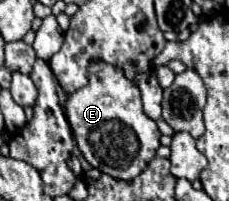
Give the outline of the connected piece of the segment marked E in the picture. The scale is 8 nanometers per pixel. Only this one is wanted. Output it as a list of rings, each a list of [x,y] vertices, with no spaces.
[[[92,59],[88,65],[88,85],[76,89],[72,95],[66,95],[64,111],[78,149],[90,167],[98,169],[100,173],[130,181],[138,177],[156,157],[162,133],[158,131],[156,121],[142,111],[136,83],[132,83],[132,79],[128,79],[118,67]]]

